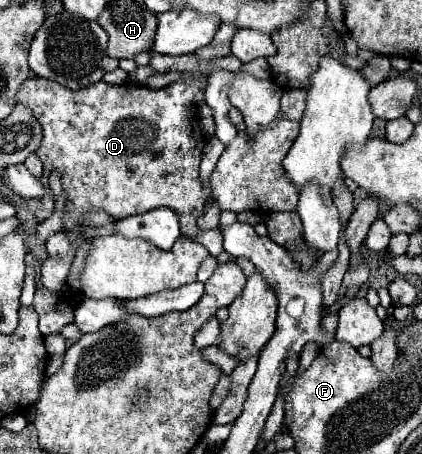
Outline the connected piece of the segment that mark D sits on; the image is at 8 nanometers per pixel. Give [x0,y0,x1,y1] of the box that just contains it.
[18,73,206,231]

